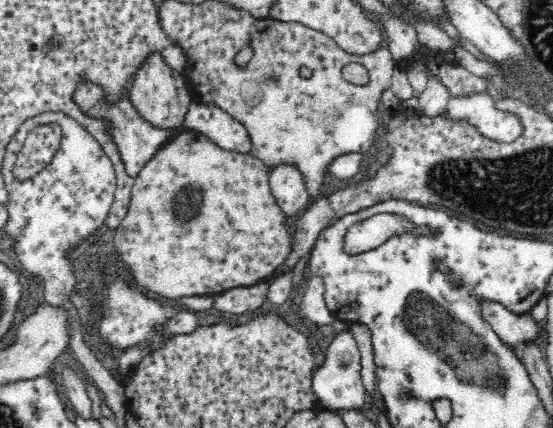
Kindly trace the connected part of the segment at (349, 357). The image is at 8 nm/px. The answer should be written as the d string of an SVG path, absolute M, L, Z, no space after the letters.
M347 319L341 321L346 323L349 329L339 332L329 344L325 361L315 372L315 377L311 381L321 408L335 412L359 412L366 404L367 392L360 379L360 353L350 329L354 322Z

